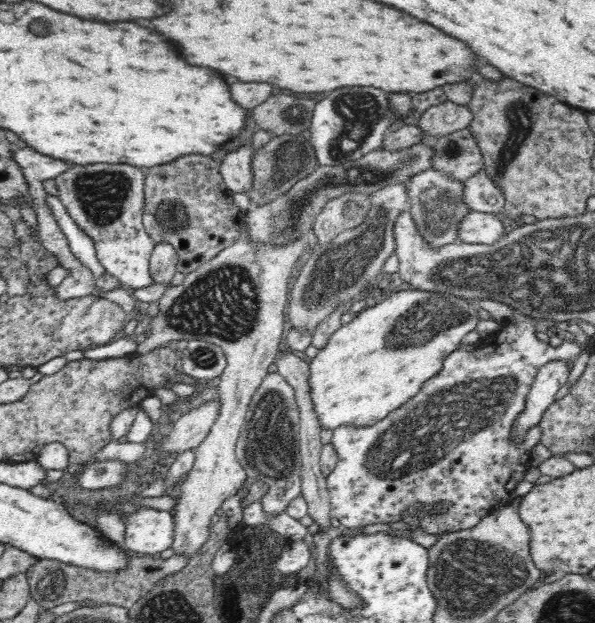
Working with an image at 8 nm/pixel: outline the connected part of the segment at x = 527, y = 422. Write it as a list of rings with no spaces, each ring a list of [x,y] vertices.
[[[551,361],[545,366],[542,366],[531,385],[529,394],[525,398],[523,404],[523,410],[517,414],[517,418],[513,420],[511,426],[510,442],[513,445],[520,445],[525,441],[526,435],[534,426],[539,426],[541,418],[545,414],[546,410],[551,406],[557,399],[555,395],[557,394],[559,388],[567,382],[567,376],[569,376],[571,366],[567,361]]]

